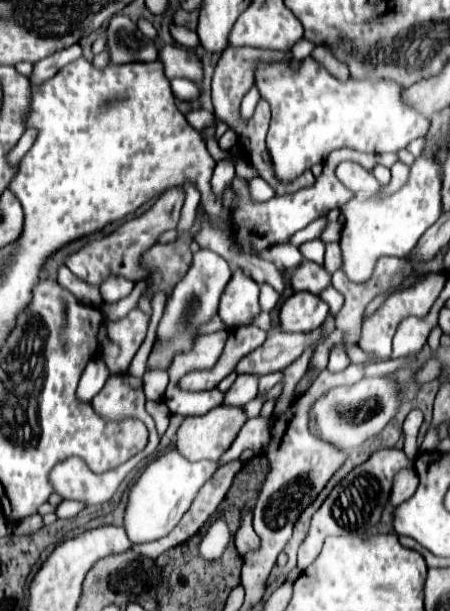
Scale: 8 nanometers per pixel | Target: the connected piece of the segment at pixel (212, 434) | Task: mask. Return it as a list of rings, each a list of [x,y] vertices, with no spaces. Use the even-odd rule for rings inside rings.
[[[217,406],[203,416],[189,416],[183,420],[175,434],[175,450],[187,460],[219,460],[221,454],[231,446],[239,428],[247,422],[247,416],[241,408]]]

